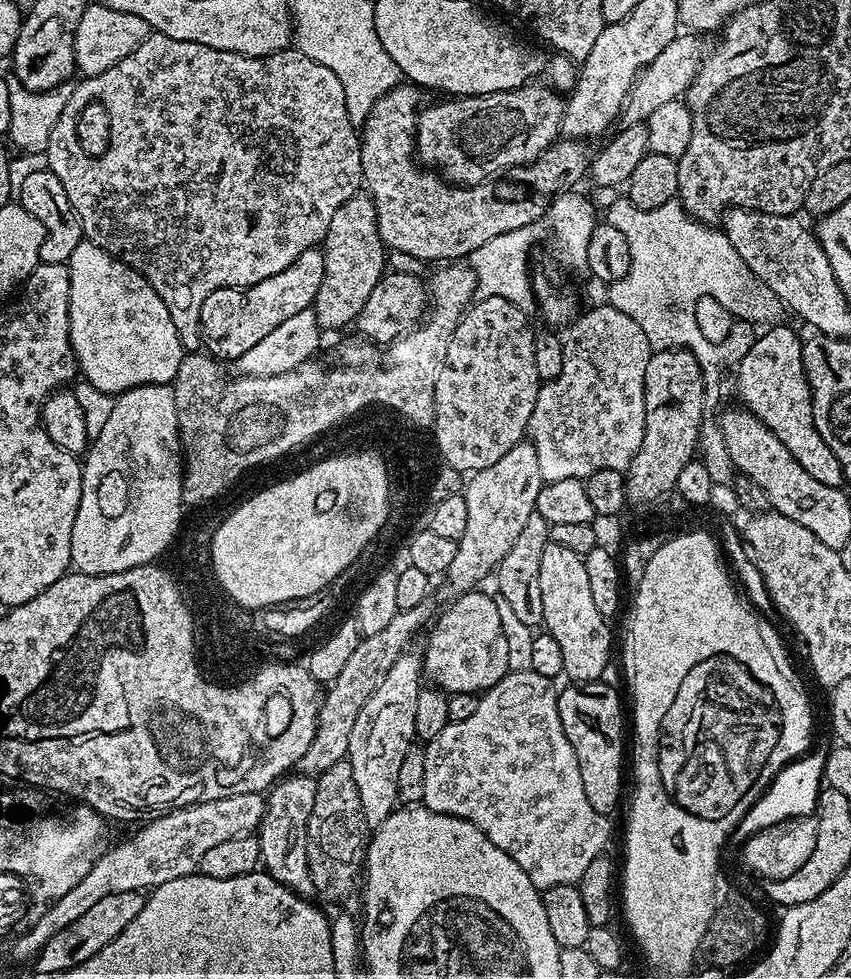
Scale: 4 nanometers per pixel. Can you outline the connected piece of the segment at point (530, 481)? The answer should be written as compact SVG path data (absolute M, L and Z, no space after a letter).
M531 442L515 444L510 451L502 454L494 466L486 466L480 472L471 473L467 477L468 485L462 489L462 495L466 502L466 534L458 541L458 547L454 554L454 562L450 562L446 573L448 588L452 594L463 594L473 591L484 579L495 573L496 567L506 558L510 546L518 538L522 526L526 526L526 518L536 510L536 499L542 487L540 471L538 470L538 456Z

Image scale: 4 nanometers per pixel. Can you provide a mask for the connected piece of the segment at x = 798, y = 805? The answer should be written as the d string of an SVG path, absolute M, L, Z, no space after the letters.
M823 747L816 750L814 748L812 755L794 760L775 776L763 795L752 804L750 810L742 817L732 832L730 838L734 844L736 842L738 846L743 845L749 837L792 817L808 816L815 813L817 798L823 785L824 760L828 756L828 751Z

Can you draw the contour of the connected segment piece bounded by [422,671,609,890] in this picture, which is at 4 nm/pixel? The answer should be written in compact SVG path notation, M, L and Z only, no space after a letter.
M509 672L494 687L480 696L478 710L474 710L474 714L470 714L470 718L466 718L462 722L450 722L442 730L442 734L438 734L438 738L427 741L426 747L423 749L423 807L438 814L457 816L478 826L486 834L486 838L490 838L490 842L494 842L494 846L498 846L498 850L510 854L510 858L514 858L514 862L518 862L518 866L522 866L522 870L526 870L526 878L530 878L532 885L541 890L563 884L579 885L582 874L586 874L590 862L594 862L594 858L598 858L607 849L604 847L608 844L609 817L603 812L594 810L594 806L590 806L590 802L586 799L586 790L582 790L582 774L578 770L578 758L574 754L574 746L570 746L570 742L562 730L562 718L558 718L558 702L556 701L558 692L555 687L553 689L552 687L554 687L553 681L537 672Z

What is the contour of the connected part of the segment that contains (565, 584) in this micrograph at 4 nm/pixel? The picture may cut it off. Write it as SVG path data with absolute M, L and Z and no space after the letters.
M549 542L542 550L538 583L542 586L543 627L562 650L563 675L572 682L599 681L612 656L612 632L608 629L609 621L594 607L583 556Z

